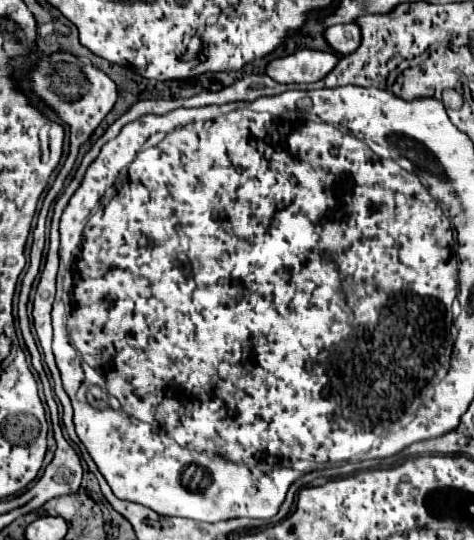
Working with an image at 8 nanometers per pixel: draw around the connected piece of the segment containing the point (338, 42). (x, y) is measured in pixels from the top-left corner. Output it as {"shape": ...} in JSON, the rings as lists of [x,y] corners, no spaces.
{"shape":[[[339,24],[339,26],[325,28],[323,38],[341,56],[345,56],[347,52],[355,52],[355,48],[357,48],[357,44],[361,40],[359,30],[357,30],[355,24]]]}

